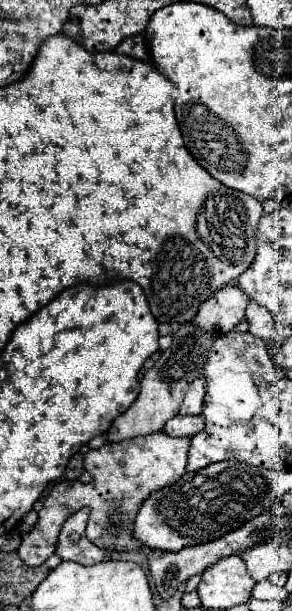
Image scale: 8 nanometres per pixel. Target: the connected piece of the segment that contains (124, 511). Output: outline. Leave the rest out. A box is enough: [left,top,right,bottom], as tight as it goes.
[17,432,191,566]

